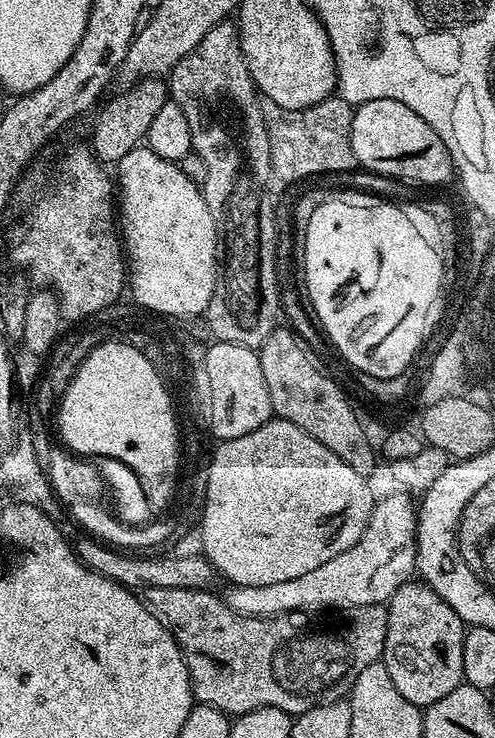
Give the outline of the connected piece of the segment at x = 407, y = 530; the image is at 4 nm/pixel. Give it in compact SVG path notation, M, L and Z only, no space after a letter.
M394 490L389 496L384 496L375 501L370 514L370 522L358 542L350 546L338 558L330 558L318 570L310 570L302 574L302 578L290 578L290 582L273 582L271 586L239 586L229 587L226 593L228 605L238 614L243 616L282 616L285 614L301 614L307 608L336 608L335 610L348 608L364 608L367 604L384 604L391 600L403 584L409 583L417 571L416 566L416 518L417 505L412 504L413 498L407 491Z

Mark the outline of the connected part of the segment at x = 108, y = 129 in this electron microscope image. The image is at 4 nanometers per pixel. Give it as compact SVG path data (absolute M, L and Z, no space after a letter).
M163 79L137 80L97 118L90 141L92 155L105 166L114 166L122 158L126 158L130 150L141 147L145 143L150 122L154 122L158 110L162 110L162 106L169 103L169 100L170 88Z

